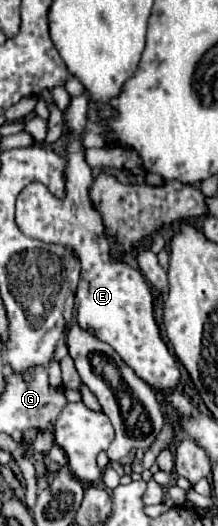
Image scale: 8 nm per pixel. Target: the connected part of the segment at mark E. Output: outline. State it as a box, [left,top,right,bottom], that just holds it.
[17,96,181,394]

